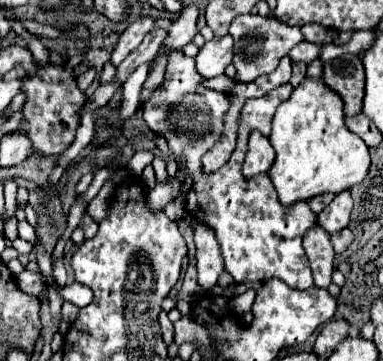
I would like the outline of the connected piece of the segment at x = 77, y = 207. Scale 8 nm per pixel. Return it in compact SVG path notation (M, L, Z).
M75 200L75 202L73 203L69 212L65 231L60 237L61 239L58 240L56 247L54 248L54 251L52 253L53 262L62 257L62 254L64 253L64 246L66 246L69 238L71 238L72 232L79 226L81 218L85 213L86 206L86 203L78 200Z

